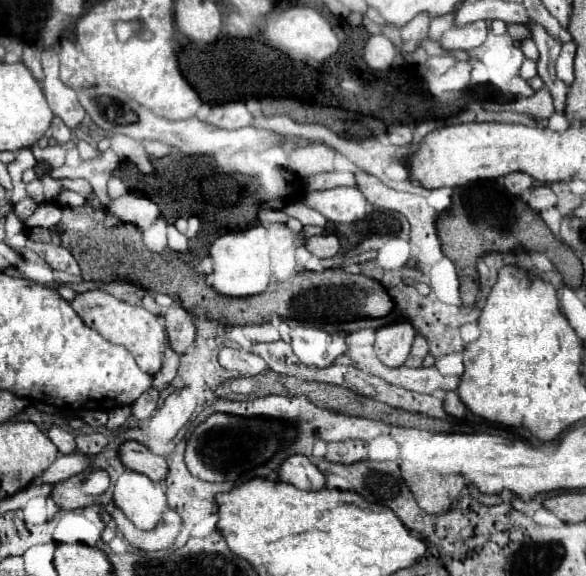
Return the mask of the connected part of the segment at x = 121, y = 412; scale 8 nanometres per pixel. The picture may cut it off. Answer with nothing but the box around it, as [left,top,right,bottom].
[106,405,130,429]

